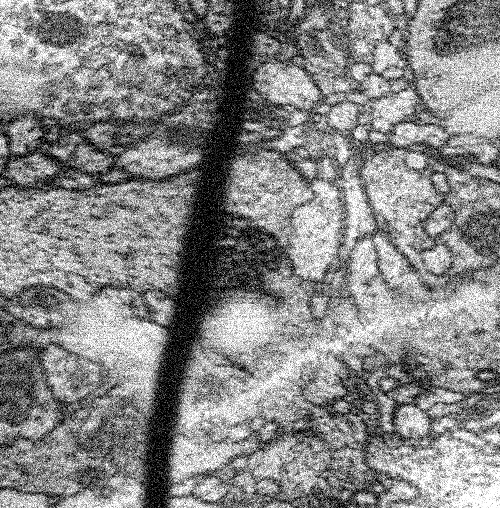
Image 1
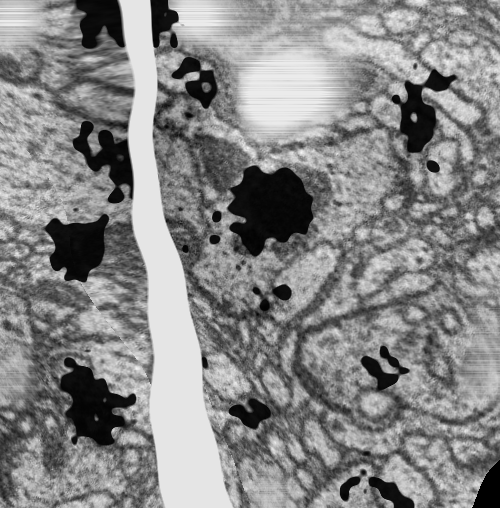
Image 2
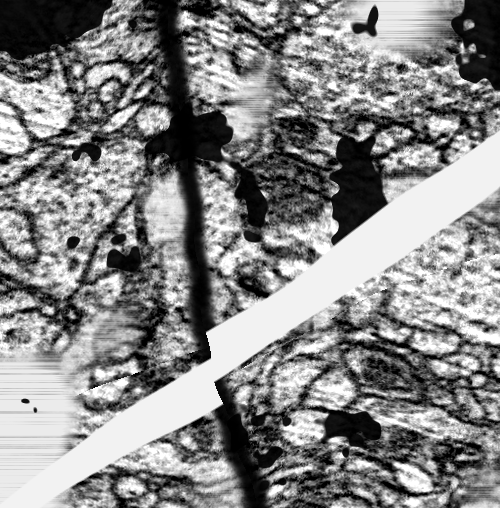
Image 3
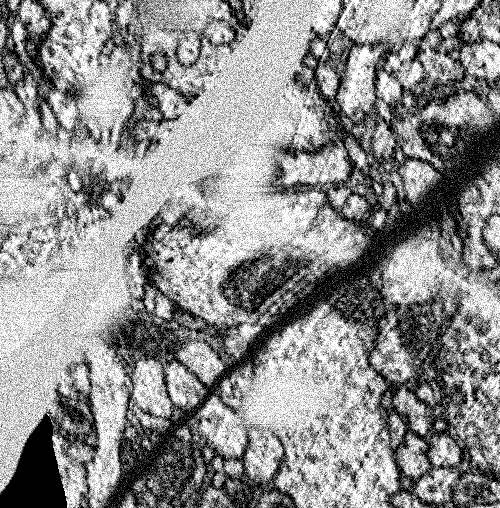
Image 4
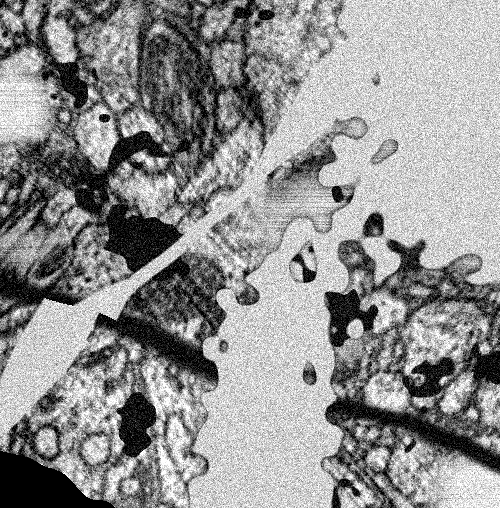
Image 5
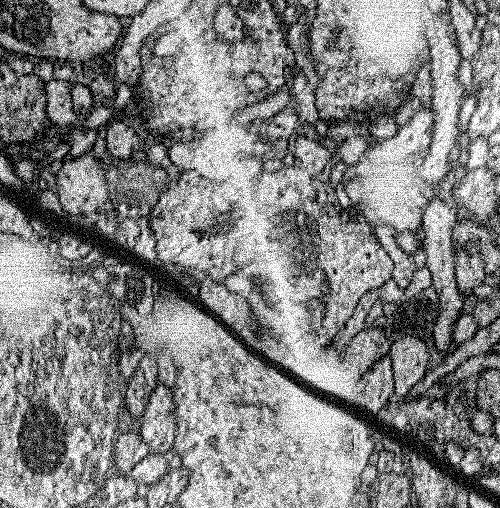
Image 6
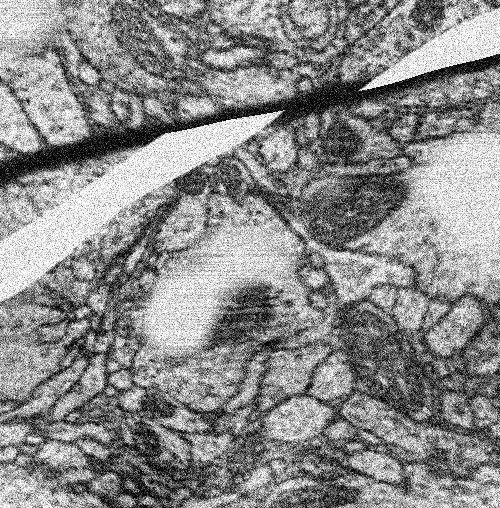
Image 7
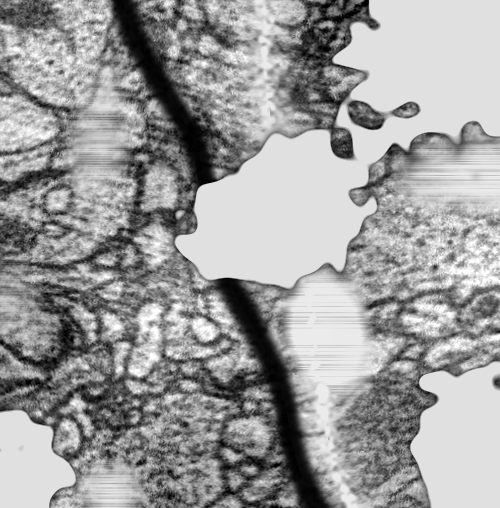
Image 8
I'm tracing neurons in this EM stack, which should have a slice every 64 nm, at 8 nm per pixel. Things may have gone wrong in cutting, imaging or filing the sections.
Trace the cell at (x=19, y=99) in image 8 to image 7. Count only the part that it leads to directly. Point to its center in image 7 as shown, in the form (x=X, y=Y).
(x=4, y=118)

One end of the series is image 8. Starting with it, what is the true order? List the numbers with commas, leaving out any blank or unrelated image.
8, 4, 1, 2, 6, 3, 5, 7

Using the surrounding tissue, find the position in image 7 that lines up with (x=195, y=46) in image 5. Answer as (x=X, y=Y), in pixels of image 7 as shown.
(x=409, y=352)

